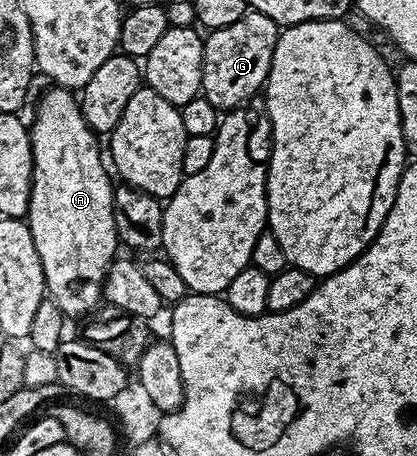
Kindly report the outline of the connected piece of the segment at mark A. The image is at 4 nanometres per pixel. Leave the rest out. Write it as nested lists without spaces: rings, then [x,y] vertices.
[[[51,87],[51,90],[44,95],[39,101],[39,106],[35,109],[35,118],[29,121],[29,132],[31,135],[31,154],[33,155],[33,175],[31,176],[31,202],[27,208],[26,222],[31,228],[33,235],[33,243],[37,247],[37,255],[41,259],[41,267],[45,275],[45,283],[47,284],[46,296],[57,303],[57,307],[61,307],[64,318],[79,317],[82,313],[90,314],[92,311],[100,308],[103,296],[103,280],[107,278],[107,271],[111,268],[112,261],[116,260],[117,251],[120,252],[121,246],[119,236],[117,235],[117,227],[113,223],[113,177],[109,172],[108,166],[105,164],[105,157],[99,154],[99,145],[97,135],[87,126],[83,118],[83,112],[79,110],[79,103],[76,94],[69,89],[60,89]]]

